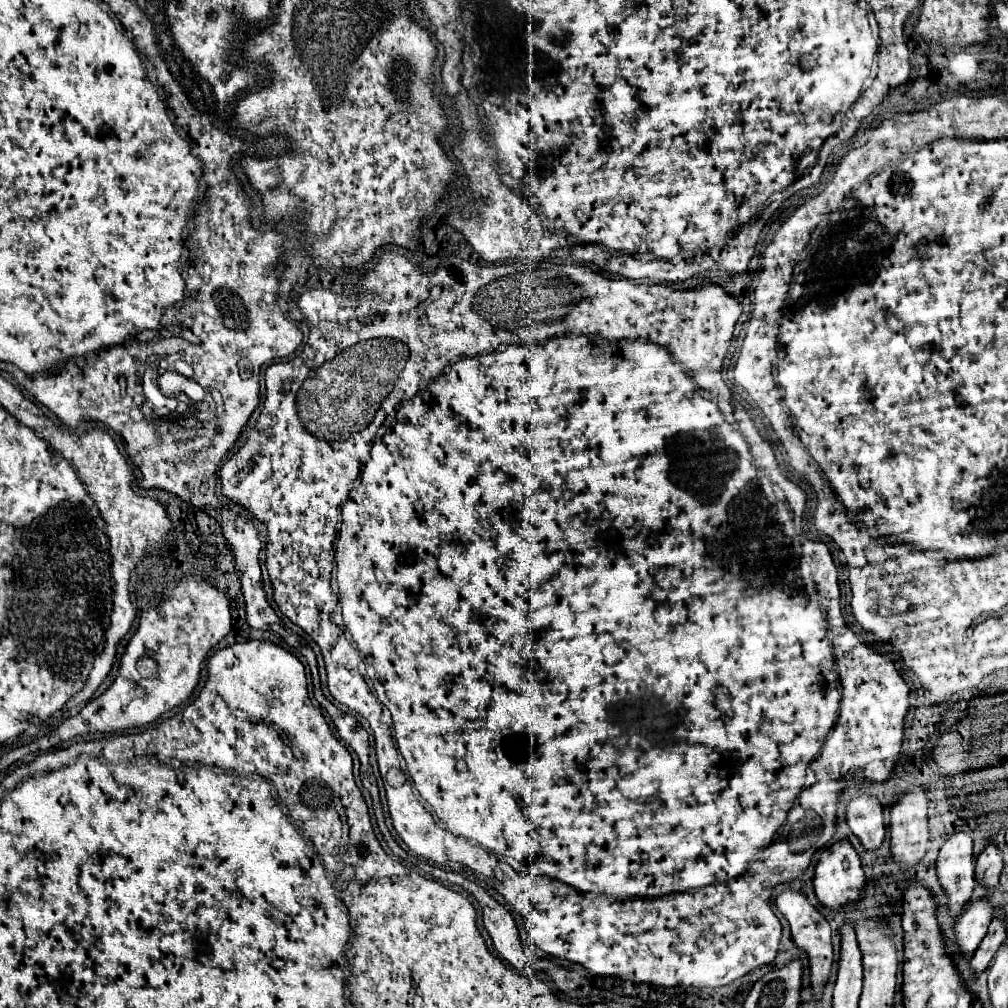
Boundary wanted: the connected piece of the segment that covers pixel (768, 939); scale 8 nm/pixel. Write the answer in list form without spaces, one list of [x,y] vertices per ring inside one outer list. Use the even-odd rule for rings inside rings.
[[[384,250],[384,252],[382,252],[382,256],[380,256],[380,260],[378,260],[378,262],[376,262],[376,266],[374,266],[374,268],[372,268],[372,270],[368,270],[368,272],[366,272],[366,274],[362,274],[362,276],[360,276],[360,278],[358,278],[358,286],[356,286],[356,294],[352,294],[352,292],[350,292],[350,296],[346,296],[346,294],[338,294],[338,292],[334,292],[334,290],[330,290],[330,288],[318,288],[318,290],[308,290],[308,292],[304,292],[304,294],[302,294],[302,296],[300,296],[300,300],[298,300],[298,308],[300,308],[300,310],[302,310],[302,314],[304,314],[304,316],[306,316],[306,318],[308,318],[308,322],[310,322],[310,338],[308,338],[308,342],[306,342],[306,346],[304,346],[304,352],[302,352],[302,356],[300,356],[300,358],[296,358],[296,360],[294,360],[294,362],[290,362],[290,360],[288,360],[288,362],[280,362],[280,364],[272,364],[272,366],[268,366],[268,370],[266,370],[266,400],[264,400],[264,408],[262,408],[262,412],[260,412],[260,418],[258,418],[258,422],[256,422],[256,426],[254,426],[254,430],[252,430],[252,434],[248,434],[248,438],[246,438],[246,440],[244,440],[244,444],[242,444],[242,448],[240,448],[240,450],[238,450],[238,452],[236,452],[236,454],[234,454],[234,456],[232,456],[232,458],[230,458],[230,460],[228,460],[228,462],[226,462],[226,464],[224,464],[224,466],[222,466],[222,470],[220,470],[220,482],[222,482],[222,492],[224,492],[224,496],[228,496],[228,498],[232,498],[232,500],[234,500],[234,502],[238,502],[238,504],[242,504],[242,506],[244,506],[244,508],[248,508],[248,510],[250,510],[250,512],[252,512],[252,514],[254,514],[254,516],[256,516],[256,518],[258,518],[258,520],[262,520],[262,522],[264,522],[264,524],[266,524],[266,528],[268,528],[268,544],[266,544],[266,568],[268,568],[268,574],[270,574],[270,580],[272,580],[272,586],[274,586],[274,600],[276,600],[276,604],[278,604],[278,608],[280,608],[280,610],[282,610],[282,614],[284,614],[284,616],[288,616],[288,618],[290,618],[290,622],[294,622],[294,624],[296,624],[296,626],[300,626],[300,628],[304,628],[304,630],[306,630],[306,632],[308,632],[308,634],[310,634],[310,636],[312,636],[312,640],[314,640],[314,642],[316,642],[316,644],[318,644],[318,646],[320,646],[320,650],[322,650],[322,656],[324,656],[324,664],[326,664],[326,674],[328,674],[328,690],[330,690],[330,694],[332,694],[332,698],[334,698],[334,700],[336,700],[336,702],[340,702],[340,704],[346,704],[346,706],[348,706],[348,708],[350,708],[350,710],[354,710],[354,712],[358,712],[358,714],[362,714],[362,716],[364,716],[364,718],[366,718],[366,720],[368,720],[368,724],[370,724],[370,728],[372,728],[372,732],[374,732],[374,740],[376,740],[376,758],[378,758],[378,766],[380,766],[380,774],[382,774],[382,776],[386,776],[386,779],[385,779],[385,780],[386,780],[386,781],[387,781],[387,782],[386,782],[386,783],[387,783],[387,784],[388,784],[388,785],[390,785],[390,786],[386,786],[386,798],[388,798],[388,810],[390,810],[390,816],[392,816],[392,824],[394,824],[394,828],[396,828],[396,832],[398,832],[398,836],[400,836],[400,838],[402,838],[402,840],[404,840],[404,844],[406,844],[406,846],[408,846],[408,848],[410,848],[410,850],[412,850],[412,852],[416,852],[416,854],[420,854],[420,856],[424,856],[424,858],[428,858],[428,860],[432,860],[432,862],[436,862],[436,864],[440,864],[440,866],[454,866],[454,864],[460,864],[460,866],[468,866],[468,868],[470,868],[470,870],[472,870],[472,872],[476,872],[476,876],[478,876],[478,878],[480,878],[480,880],[484,880],[484,882],[486,882],[486,884],[490,884],[490,886],[494,886],[494,888],[496,888],[496,890],[498,890],[498,892],[500,892],[500,894],[502,894],[502,896],[504,896],[504,898],[506,898],[506,902],[508,902],[508,904],[512,904],[512,906],[514,906],[514,910],[516,910],[516,912],[518,912],[518,914],[522,914],[522,918],[524,918],[524,922],[526,922],[526,930],[528,930],[528,932],[530,932],[530,938],[532,938],[532,940],[534,940],[534,944],[536,944],[536,946],[538,946],[538,948],[540,948],[540,950],[542,950],[542,952],[546,952],[546,954],[550,954],[550,956],[558,956],[558,958],[566,958],[566,960],[570,960],[570,962],[578,962],[578,964],[582,964],[582,966],[584,966],[584,968],[586,968],[586,970],[588,970],[588,972],[590,972],[590,974],[594,974],[594,976],[610,976],[610,978],[616,978],[616,980],[630,980],[630,982],[644,982],[644,984],[656,984],[656,986],[682,986],[682,988],[690,988],[690,986],[692,986],[692,988],[706,988],[706,986],[710,986],[710,988],[714,988],[714,986],[726,986],[726,984],[730,984],[730,982],[734,982],[734,980],[738,980],[738,978],[742,978],[742,976],[746,976],[746,974],[748,974],[748,972],[752,972],[752,970],[756,970],[756,968],[758,968],[758,966],[764,966],[764,964],[770,964],[770,962],[772,962],[772,960],[774,960],[774,958],[776,958],[776,952],[778,952],[778,944],[780,944],[780,934],[782,934],[782,926],[780,926],[780,920],[778,920],[778,918],[776,918],[776,914],[774,914],[774,912],[772,912],[772,908],[770,908],[770,894],[772,894],[772,886],[764,886],[764,880],[760,880],[760,878],[758,878],[758,876],[740,876],[740,874],[742,874],[742,872],[744,872],[744,870],[746,870],[746,868],[748,868],[748,862],[750,862],[750,860],[754,860],[754,856],[756,856],[756,852],[758,852],[758,850],[760,850],[760,848],[764,848],[764,846],[767,846],[767,847],[766,847],[766,848],[765,848],[765,855],[770,855],[770,845],[769,845],[769,846],[768,846],[768,844],[770,844],[770,842],[772,842],[772,840],[774,840],[774,838],[776,838],[776,832],[778,832],[778,828],[780,828],[780,826],[782,826],[782,824],[784,824],[784,820],[786,820],[786,812],[788,812],[788,810],[790,810],[790,808],[792,808],[792,804],[794,804],[794,800],[796,800],[796,798],[798,798],[798,804],[800,804],[800,806],[802,806],[802,808],[804,808],[804,810],[814,810],[814,812],[816,812],[816,814],[818,814],[818,816],[822,816],[822,818],[826,818],[826,820],[830,820],[830,822],[834,822],[834,820],[836,820],[836,794],[840,794],[840,792],[842,792],[842,791],[843,791],[843,790],[844,790],[844,789],[845,789],[845,788],[848,788],[848,787],[849,787],[849,786],[850,786],[850,784],[851,784],[851,780],[852,780],[852,778],[860,778],[860,780],[870,780],[870,782],[882,782],[882,780],[886,780],[886,778],[888,778],[888,776],[890,776],[890,772],[892,772],[892,768],[894,768],[894,764],[896,764],[896,760],[898,760],[898,754],[900,754],[900,746],[902,746],[902,736],[904,736],[904,734],[902,734],[902,728],[904,728],[904,716],[906,716],[906,712],[908,712],[908,708],[910,708],[910,704],[908,704],[908,692],[910,692],[910,688],[908,688],[908,686],[906,686],[906,682],[904,682],[904,680],[902,680],[902,678],[900,678],[900,674],[898,674],[898,672],[896,672],[896,668],[895,668],[895,665],[894,665],[894,661],[893,661],[893,660],[892,660],[892,659],[891,659],[891,658],[890,658],[890,657],[888,657],[888,656],[886,656],[886,655],[881,655],[881,654],[879,654],[879,653],[876,653],[876,652],[874,652],[874,650],[873,650],[873,649],[872,649],[872,648],[871,648],[871,647],[869,647],[869,646],[866,646],[866,645],[867,645],[867,644],[865,644],[865,643],[863,643],[863,642],[862,642],[862,641],[861,641],[861,640],[858,640],[858,638],[856,638],[856,636],[854,636],[854,634],[852,634],[852,632],[850,632],[850,630],[848,630],[848,628],[846,628],[846,622],[844,622],[844,618],[843,618],[843,617],[842,617],[842,614],[841,614],[841,607],[840,607],[840,602],[838,602],[838,592],[836,592],[836,578],[830,578],[830,576],[818,576],[818,578],[816,578],[816,584],[818,584],[818,592],[814,592],[814,584],[806,584],[806,580],[802,580],[802,576],[798,576],[798,564],[802,564],[802,560],[804,560],[804,558],[806,558],[806,556],[802,556],[802,544],[808,544],[808,540],[806,540],[806,538],[804,538],[804,536],[802,536],[802,526],[800,526],[800,524],[802,524],[802,523],[803,523],[803,513],[804,513],[804,509],[805,509],[805,505],[806,505],[806,501],[807,501],[807,498],[806,498],[806,494],[805,494],[805,493],[804,493],[804,492],[802,492],[802,490],[800,490],[800,488],[798,488],[798,486],[796,486],[796,484],[792,484],[792,482],[788,482],[788,480],[786,480],[786,478],[784,478],[784,476],[782,476],[782,474],[780,474],[780,471],[781,471],[781,472],[783,472],[783,473],[784,473],[784,474],[785,474],[785,475],[786,475],[786,476],[787,476],[787,477],[788,477],[788,478],[789,478],[789,477],[792,477],[792,476],[794,476],[794,474],[797,474],[797,475],[796,475],[796,476],[799,476],[799,477],[801,477],[801,476],[802,476],[802,477],[804,477],[804,475],[803,475],[803,474],[801,474],[801,473],[800,473],[800,472],[798,472],[798,470],[795,470],[795,469],[793,469],[793,468],[792,468],[792,467],[791,467],[791,466],[790,466],[790,465],[789,465],[789,461],[788,461],[788,457],[787,457],[787,454],[786,454],[786,451],[785,451],[785,449],[784,449],[784,444],[782,444],[782,443],[780,443],[780,436],[779,436],[779,435],[778,435],[778,434],[775,434],[775,432],[774,432],[774,430],[773,430],[773,429],[772,429],[772,424],[771,424],[771,422],[770,422],[770,421],[769,421],[769,420],[768,420],[768,419],[767,419],[767,418],[766,418],[766,417],[765,417],[765,416],[764,416],[764,412],[762,412],[762,411],[761,411],[761,410],[760,410],[760,407],[759,407],[759,406],[758,406],[758,405],[757,405],[757,404],[756,404],[756,403],[755,403],[755,402],[754,402],[754,401],[753,401],[753,400],[752,400],[752,398],[750,398],[750,396],[748,396],[748,392],[746,392],[746,390],[744,390],[744,387],[743,387],[743,386],[741,386],[741,385],[740,385],[740,384],[739,384],[739,383],[738,383],[738,382],[736,382],[736,380],[735,380],[735,376],[734,376],[734,372],[733,372],[733,369],[734,369],[734,367],[735,367],[735,364],[736,364],[736,362],[737,362],[737,360],[738,360],[738,358],[739,358],[739,355],[740,355],[740,351],[741,351],[741,348],[742,348],[742,346],[743,346],[743,343],[744,343],[744,339],[745,339],[745,336],[746,336],[746,329],[747,329],[747,326],[748,326],[748,323],[749,323],[749,321],[748,321],[748,322],[747,322],[747,325],[746,325],[746,326],[745,326],[745,327],[744,327],[744,326],[736,326],[736,325],[735,325],[735,328],[734,328],[734,324],[736,324],[736,320],[738,320],[738,318],[740,318],[740,314],[742,314],[742,306],[740,306],[740,302],[738,302],[738,300],[734,300],[734,298],[732,298],[732,296],[730,296],[730,294],[726,294],[726,292],[724,292],[724,290],[722,290],[722,288],[718,288],[718,286],[714,286],[714,288],[712,288],[712,300],[706,300],[706,296],[704,296],[704,298],[702,298],[702,294],[692,294],[692,296],[694,296],[694,300],[696,300],[696,302],[698,302],[698,300],[702,300],[702,302],[700,302],[700,304],[704,304],[704,306],[706,306],[706,308],[708,308],[708,312],[710,312],[710,314],[706,314],[706,316],[702,316],[702,310],[698,310],[698,322],[710,322],[710,336],[718,336],[718,340],[706,340],[706,336],[702,336],[702,340],[698,340],[698,336],[694,336],[694,332],[686,332],[686,328],[682,328],[682,332],[674,332],[674,336],[670,336],[670,328],[674,328],[674,324],[670,324],[670,320],[674,320],[674,316],[678,316],[678,312],[674,312],[674,304],[678,304],[678,300],[682,300],[682,290],[672,290],[672,288],[668,288],[668,286],[662,286],[662,284],[634,284],[634,282],[632,282],[632,280],[610,280],[610,278],[604,278],[604,276],[600,276],[600,274],[599,274],[599,273],[596,273],[596,272],[593,272],[593,271],[592,271],[592,270],[591,270],[591,269],[589,269],[589,268],[588,268],[588,267],[585,267],[585,266],[582,266],[582,267],[578,267],[578,266],[573,266],[573,265],[568,265],[568,278],[569,278],[569,279],[570,279],[570,280],[571,280],[571,281],[572,281],[572,282],[573,282],[573,283],[575,283],[575,284],[576,284],[576,285],[577,285],[577,286],[578,286],[578,287],[579,287],[579,288],[580,288],[580,290],[581,290],[581,292],[582,292],[582,290],[584,290],[584,292],[586,292],[586,318],[584,318],[584,320],[582,320],[582,324],[586,324],[586,336],[580,336],[580,335],[584,335],[584,334],[581,334],[581,331],[580,331],[580,332],[579,332],[579,333],[577,333],[577,332],[570,332],[570,334],[568,334],[568,333],[566,333],[566,334],[564,334],[564,336],[562,336],[562,335],[561,335],[561,336],[556,336],[556,337],[562,337],[562,338],[555,338],[555,337],[553,337],[553,338],[550,338],[550,339],[549,339],[549,337],[547,337],[547,338],[546,338],[546,337],[544,337],[544,336],[543,336],[543,335],[542,335],[542,330],[541,330],[541,334],[540,334],[540,332],[539,332],[539,336],[538,336],[538,329],[539,329],[539,328],[537,328],[537,327],[536,327],[536,328],[535,328],[535,327],[534,327],[534,326],[538,326],[538,324],[544,324],[544,322],[550,322],[550,316],[548,316],[548,308],[546,308],[546,300],[526,300],[526,264],[488,264],[488,266],[476,266],[476,264],[472,264],[472,262],[468,262],[468,260],[462,260],[462,258],[458,258],[458,256],[444,256],[444,258],[440,258],[440,260],[438,260],[438,264],[436,264],[436,266],[434,266],[434,268],[428,268],[428,272],[424,272],[424,268],[422,268],[422,264],[418,264],[418,262],[412,262],[412,260],[410,260],[410,258],[406,258],[406,256],[404,256],[404,254],[400,254],[400,252],[398,252],[398,250]],[[502,344],[506,344],[506,346],[507,346],[507,347],[508,347],[508,346],[510,346],[510,344],[512,344],[512,345],[516,345],[516,346],[510,346],[510,348],[506,348],[506,350],[504,350],[504,352],[494,352],[494,350],[495,350],[495,351],[496,351],[496,350],[498,350],[498,346],[502,346]],[[670,352],[672,352],[672,356],[674,356],[674,360],[678,360],[678,362],[682,362],[682,364],[686,364],[686,370],[688,370],[688,372],[690,372],[690,374],[692,374],[692,378],[694,378],[694,380],[696,380],[696,384],[698,384],[698,386],[700,386],[700,388],[696,388],[696,384],[694,384],[694,380],[692,380],[692,378],[690,378],[690,376],[688,376],[688,372],[684,372],[684,370],[682,370],[682,368],[680,368],[680,366],[678,366],[678,364],[676,364],[676,362],[674,362],[674,360],[672,360],[672,356],[670,356]],[[456,356],[466,356],[466,357],[472,357],[472,358],[462,358],[462,360],[458,360],[458,362],[456,362],[456,364],[452,364],[452,366],[450,366],[450,372],[448,372],[448,374],[442,374],[442,370],[444,370],[444,368],[446,368],[446,366],[448,366],[448,364],[450,364],[450,362],[448,362],[448,360],[454,360],[454,358],[456,358]],[[482,358],[486,358],[486,360],[488,360],[488,362],[486,362],[486,364],[484,364],[484,362],[482,362]],[[318,364],[338,364],[338,368],[342,368],[342,372],[350,372],[350,376],[374,376],[374,400],[378,400],[378,406],[380,406],[380,408],[378,408],[378,416],[374,416],[374,424],[370,424],[370,428],[362,428],[362,432],[358,432],[358,436],[342,436],[342,440],[326,440],[326,436],[314,436],[314,434],[310,434],[310,432],[308,432],[308,430],[306,430],[306,426],[304,426],[304,424],[302,424],[302,422],[300,422],[300,420],[298,420],[298,384],[302,384],[302,380],[306,380],[306,376],[310,376],[310,372],[314,372],[314,368],[318,368]],[[428,382],[432,382],[432,384],[430,384],[430,386],[428,386],[428,388],[426,388],[426,390],[422,390],[422,392],[419,392],[419,390],[420,390],[420,386],[424,386],[424,384],[428,384]],[[726,385],[727,385],[727,386],[728,386],[728,387],[729,387],[729,388],[730,388],[730,390],[731,390],[731,391],[732,391],[732,395],[733,395],[733,396],[717,396],[717,394],[722,394],[722,392],[726,392],[726,390],[728,390],[728,388],[726,388]],[[392,412],[396,412],[396,420],[394,420],[394,422],[392,422],[392,424],[390,424],[390,430],[388,430],[388,432],[386,432],[386,434],[384,434],[384,436],[382,436],[382,438],[380,438],[380,440],[378,440],[378,442],[374,442],[374,438],[376,438],[376,435],[377,435],[377,432],[378,432],[378,428],[380,428],[380,426],[382,426],[382,424],[384,424],[384,420],[386,420],[386,416],[388,416],[388,414],[392,414]]]

